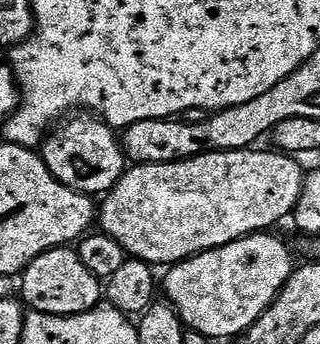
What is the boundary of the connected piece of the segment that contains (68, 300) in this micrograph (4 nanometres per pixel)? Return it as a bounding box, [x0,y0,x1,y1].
[18,246,102,316]

